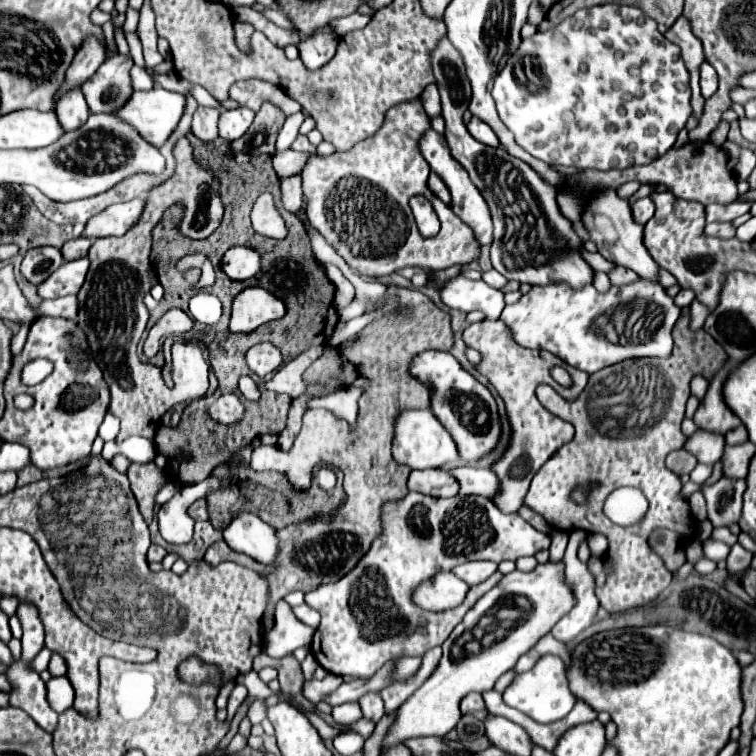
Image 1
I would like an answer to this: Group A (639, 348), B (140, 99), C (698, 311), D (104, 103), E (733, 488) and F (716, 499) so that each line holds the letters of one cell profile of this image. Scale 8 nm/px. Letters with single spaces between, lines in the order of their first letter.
A
B
C
D
E F

